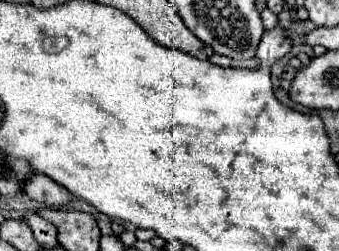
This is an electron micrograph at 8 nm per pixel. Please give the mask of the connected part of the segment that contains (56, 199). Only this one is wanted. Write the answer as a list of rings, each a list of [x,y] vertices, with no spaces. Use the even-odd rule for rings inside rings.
[[[36,173],[36,177],[32,177],[26,185],[24,185],[24,193],[28,193],[30,199],[42,201],[46,205],[66,205],[72,201],[72,193],[68,193],[68,189],[64,189],[62,185],[58,185],[56,181],[52,181],[46,175]]]

